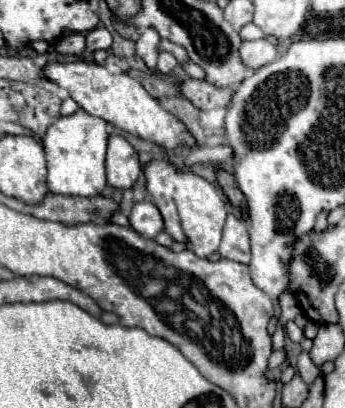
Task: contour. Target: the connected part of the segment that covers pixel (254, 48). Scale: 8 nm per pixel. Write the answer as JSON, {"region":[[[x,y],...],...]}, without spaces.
{"region":[[[253,40],[253,42],[243,42],[239,48],[239,58],[241,62],[251,68],[257,70],[269,62],[273,62],[277,56],[277,48],[275,44],[271,44],[269,40]]]}

